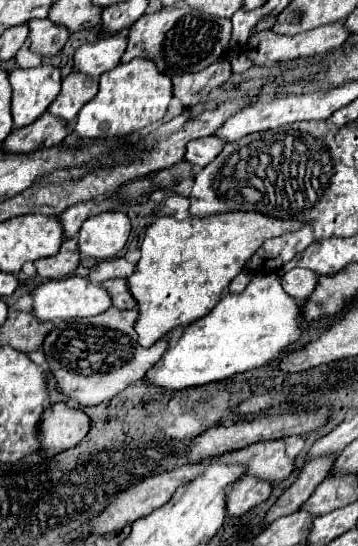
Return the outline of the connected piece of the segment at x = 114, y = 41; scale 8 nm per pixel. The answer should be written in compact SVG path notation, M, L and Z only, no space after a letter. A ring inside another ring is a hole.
M113 34L91 44L83 44L75 52L75 68L99 78L103 72L115 68L121 62L121 56L127 48L127 34Z

